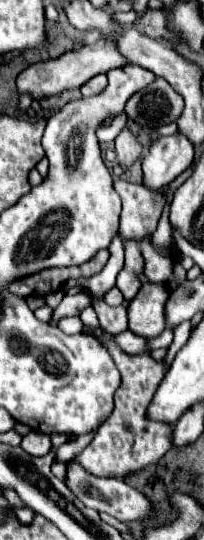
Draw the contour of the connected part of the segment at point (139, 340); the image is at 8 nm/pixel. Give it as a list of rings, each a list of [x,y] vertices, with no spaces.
[[[132,331],[118,333],[118,335],[114,337],[114,341],[116,341],[116,345],[118,345],[124,353],[130,353],[130,355],[146,353],[146,339],[144,339],[144,337],[134,335]]]

